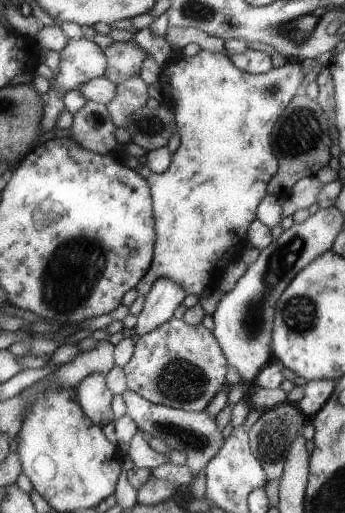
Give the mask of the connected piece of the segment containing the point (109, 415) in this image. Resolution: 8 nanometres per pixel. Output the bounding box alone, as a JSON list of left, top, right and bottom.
[76,374,116,426]

